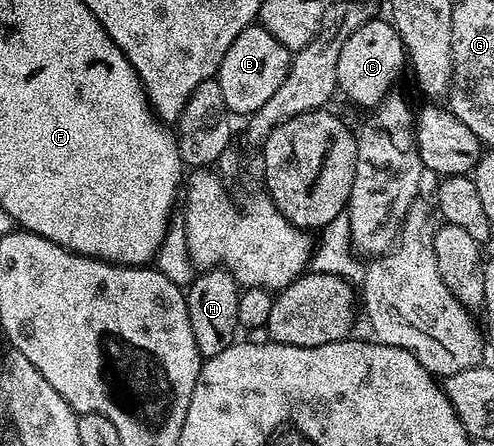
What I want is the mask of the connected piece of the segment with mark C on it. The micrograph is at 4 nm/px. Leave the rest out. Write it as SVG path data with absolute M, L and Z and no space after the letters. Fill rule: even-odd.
M372 17L341 45L336 73L338 90L344 91L357 106L371 109L392 94L394 87L391 86L402 71L405 71L405 52L397 29L386 18Z

